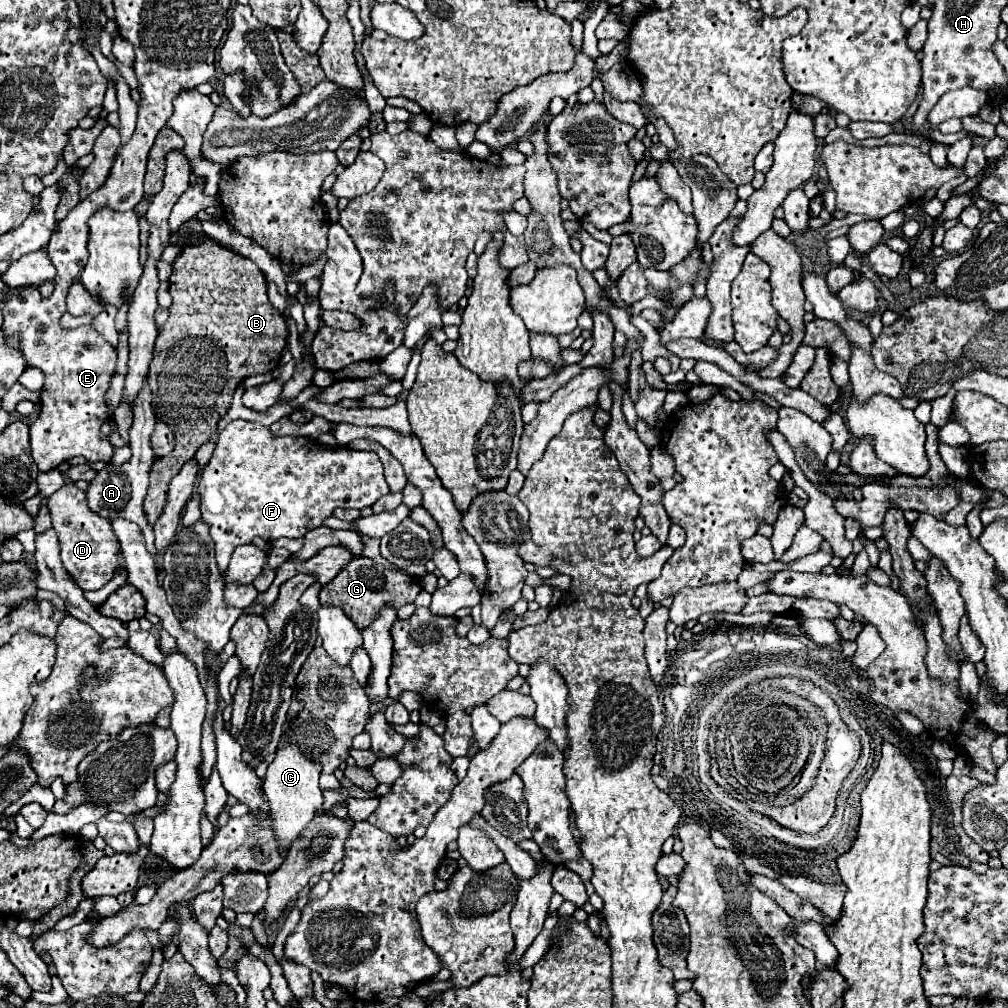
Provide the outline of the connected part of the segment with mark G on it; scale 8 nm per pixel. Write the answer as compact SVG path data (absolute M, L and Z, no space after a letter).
M357 556L351 560L351 564L347 564L347 568L343 568L343 572L339 572L339 576L321 588L319 600L327 606L341 606L355 626L363 630L371 624L371 620L375 620L375 616L379 616L379 608L383 608L383 604L395 604L395 608L401 608L403 604L411 604L419 592L421 584L417 578L383 568L369 558Z

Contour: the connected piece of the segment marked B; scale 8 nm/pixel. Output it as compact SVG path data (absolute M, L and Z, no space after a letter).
M209 240L205 244L181 250L179 258L173 264L169 284L173 304L169 308L169 320L157 336L147 380L155 400L157 418L175 432L175 450L171 452L171 456L157 458L151 468L151 484L145 500L145 512L151 526L157 522L165 508L171 478L179 472L181 464L195 456L199 446L207 442L209 436L215 432L217 422L227 414L235 388L247 376L273 372L279 366L281 352L287 346L285 316L271 306L267 298L267 280L253 260Z

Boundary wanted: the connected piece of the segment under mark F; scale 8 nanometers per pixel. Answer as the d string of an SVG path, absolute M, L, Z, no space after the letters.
M233 420L229 422L221 432L219 432L219 438L217 438L217 446L215 446L215 452L209 460L209 464L205 466L203 474L199 476L199 494L201 494L201 512L203 512L203 520L207 520L207 524L211 526L211 538L215 542L215 556L217 556L217 564L219 564L219 572L225 574L227 572L227 566L229 566L229 558L233 554L233 550L241 544L251 544L251 540L255 536L261 536L263 540L271 542L271 540L277 540L277 538L301 538L305 536L309 530L315 530L323 524L325 518L329 518L333 514L335 508L357 508L357 510L363 510L363 508L371 508L381 496L389 494L389 486L385 482L385 476L383 476L383 466L381 466L381 460L379 456L375 456L375 452L363 452L363 450L353 450L353 448L347 448L347 446L337 446L337 448L327 448L323 446L321 442L313 442L311 438L295 438L295 436L273 436L269 432L269 428L257 424L257 422L247 422L247 420Z

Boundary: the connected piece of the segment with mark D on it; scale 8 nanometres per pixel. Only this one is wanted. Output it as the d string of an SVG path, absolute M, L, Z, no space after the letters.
M65 484L55 494L51 494L49 510L51 510L53 528L59 536L63 565L81 590L99 590L115 576L117 568L119 570L125 568L125 564L117 558L117 554L121 552L119 540L109 520L103 520L101 516L93 514L87 508L85 492L81 492L73 484Z

